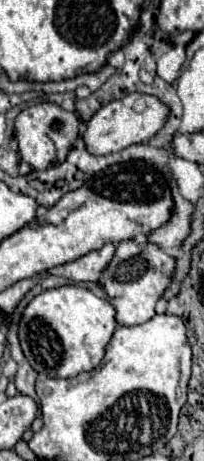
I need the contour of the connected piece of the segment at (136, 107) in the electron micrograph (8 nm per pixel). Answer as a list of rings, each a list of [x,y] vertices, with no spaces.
[[[129,93],[123,99],[103,105],[91,117],[91,121],[87,123],[87,131],[83,133],[87,151],[93,155],[109,155],[135,143],[149,141],[161,129],[161,125],[165,125],[165,117],[169,117],[169,107],[163,101],[157,101],[157,97],[153,95]]]

